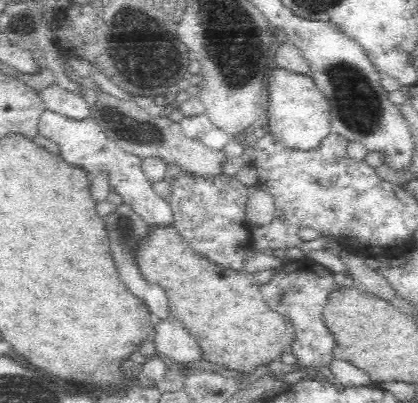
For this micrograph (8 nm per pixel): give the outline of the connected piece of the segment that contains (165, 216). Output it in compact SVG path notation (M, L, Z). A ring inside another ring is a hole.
M46 109L40 116L39 135L44 136L50 142L56 142L62 160L80 167L80 170L84 170L89 182L92 178L96 178L98 174L106 172L109 188L118 192L122 196L122 202L140 215L142 221L146 222L151 228L174 228L175 221L174 215L172 215L172 207L166 199L155 193L151 182L141 169L141 158L127 153L112 139L109 139L92 116L86 118L86 120L72 120Z

